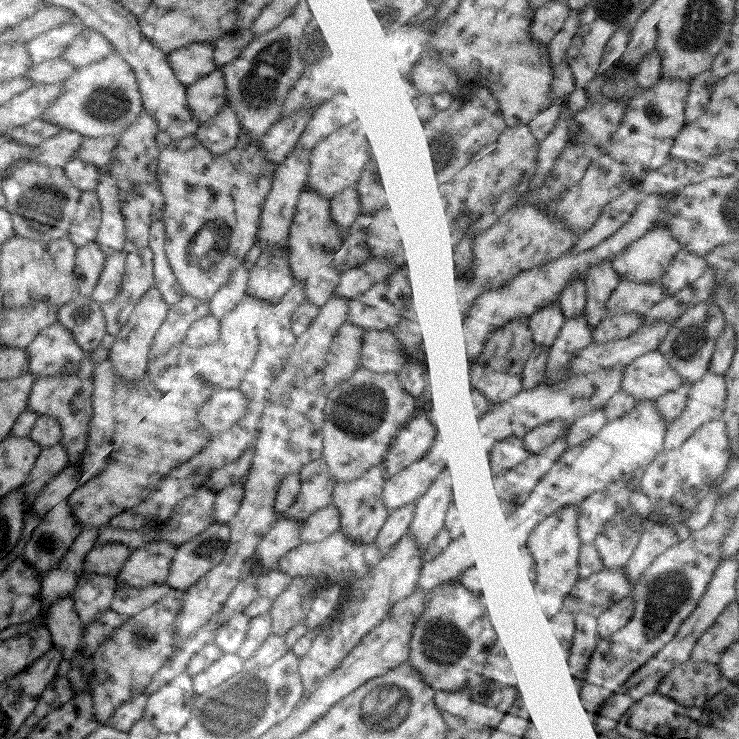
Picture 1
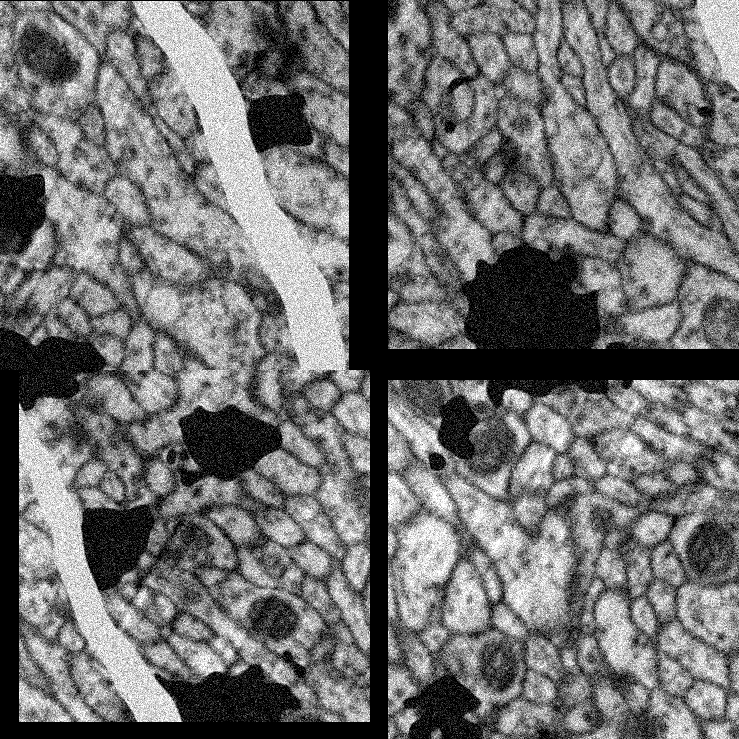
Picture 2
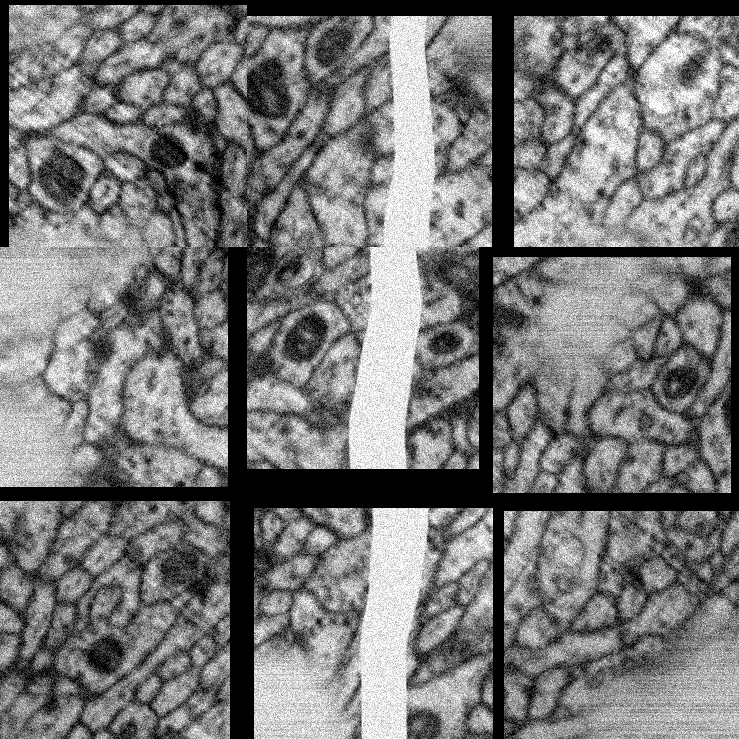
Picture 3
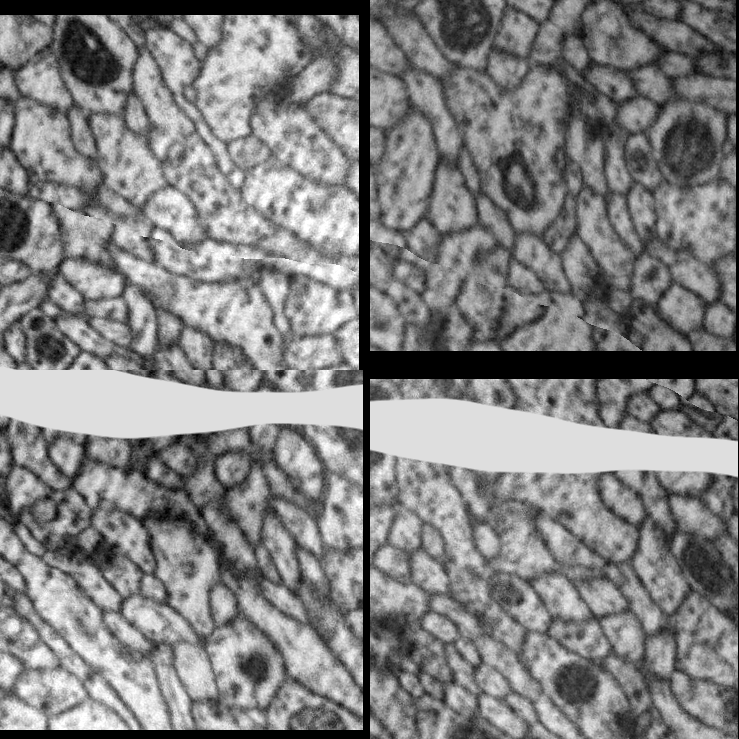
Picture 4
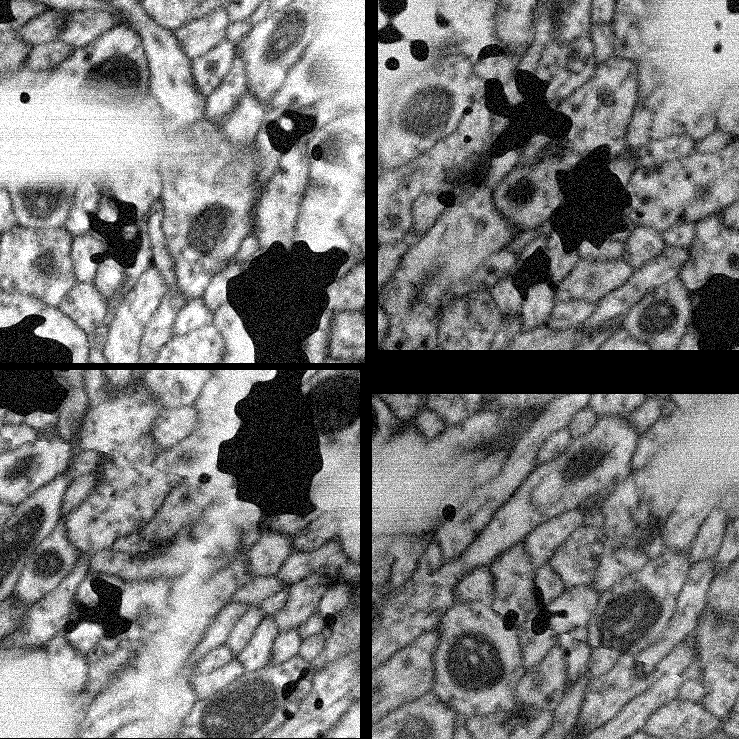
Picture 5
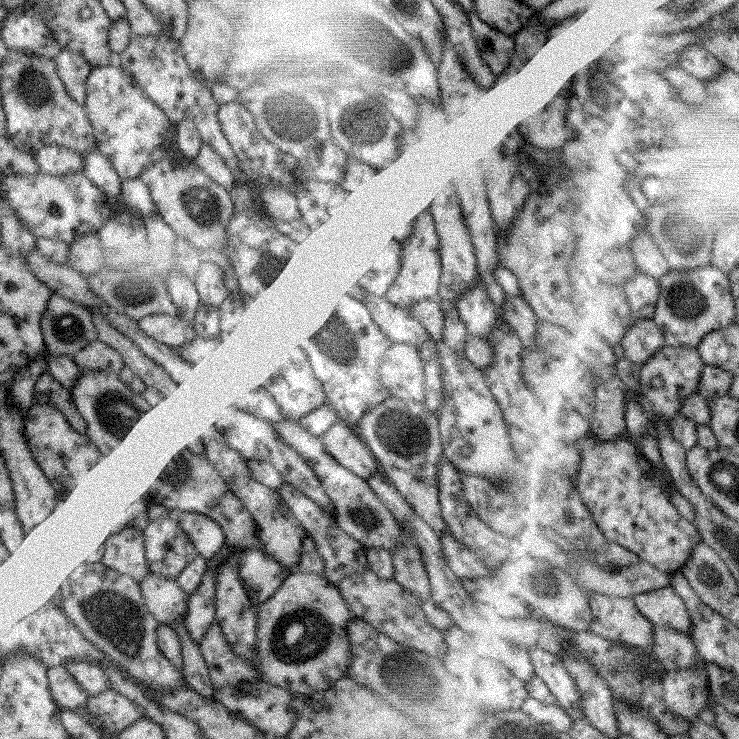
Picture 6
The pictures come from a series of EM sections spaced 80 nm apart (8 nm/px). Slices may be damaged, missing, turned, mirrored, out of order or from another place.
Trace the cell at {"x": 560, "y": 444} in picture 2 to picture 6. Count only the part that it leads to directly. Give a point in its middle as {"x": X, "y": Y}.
{"x": 507, "y": 15}

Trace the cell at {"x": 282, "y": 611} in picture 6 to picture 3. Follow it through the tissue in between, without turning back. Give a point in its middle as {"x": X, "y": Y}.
{"x": 509, "y": 695}

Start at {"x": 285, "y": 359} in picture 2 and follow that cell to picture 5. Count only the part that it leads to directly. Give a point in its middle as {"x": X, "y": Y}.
{"x": 352, "y": 336}

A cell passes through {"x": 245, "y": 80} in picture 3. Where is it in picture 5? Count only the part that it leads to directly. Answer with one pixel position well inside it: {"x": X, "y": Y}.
{"x": 269, "y": 51}

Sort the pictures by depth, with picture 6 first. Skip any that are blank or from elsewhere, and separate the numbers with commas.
6, 5, 1, 4, 2, 3

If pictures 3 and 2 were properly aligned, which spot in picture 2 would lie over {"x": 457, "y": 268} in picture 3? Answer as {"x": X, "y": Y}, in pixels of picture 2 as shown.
{"x": 254, "y": 298}

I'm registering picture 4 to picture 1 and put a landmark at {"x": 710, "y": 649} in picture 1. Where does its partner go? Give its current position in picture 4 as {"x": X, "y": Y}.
{"x": 34, "y": 657}

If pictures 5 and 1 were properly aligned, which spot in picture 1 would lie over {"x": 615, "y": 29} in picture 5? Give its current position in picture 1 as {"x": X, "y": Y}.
{"x": 659, "y": 43}

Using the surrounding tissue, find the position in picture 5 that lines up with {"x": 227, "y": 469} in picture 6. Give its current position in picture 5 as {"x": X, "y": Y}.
{"x": 517, "y": 470}

